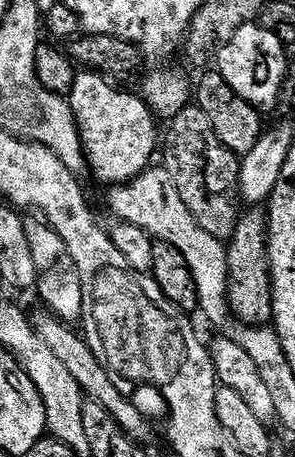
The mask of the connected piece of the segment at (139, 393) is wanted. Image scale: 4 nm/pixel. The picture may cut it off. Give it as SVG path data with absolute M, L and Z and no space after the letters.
M41 310L36 315L33 314L31 323L45 341L45 344L60 357L61 364L64 364L65 368L72 373L73 378L77 380L83 392L92 401L102 404L129 434L140 436L139 434L144 432L147 426L145 414L148 414L151 418L161 417L160 419L162 419L168 413L167 402L163 399L162 392L153 386L138 387L134 391L136 393L135 402L125 398L117 386L119 384L114 380L110 371L99 361L99 357L90 346L90 343L84 337L82 339L77 336L72 331L74 329L68 323L58 319L50 311Z

